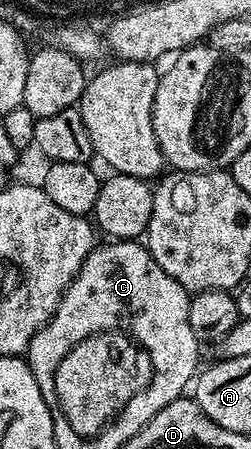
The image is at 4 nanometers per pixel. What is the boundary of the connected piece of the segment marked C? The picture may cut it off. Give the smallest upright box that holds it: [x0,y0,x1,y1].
[25,241,201,399]

